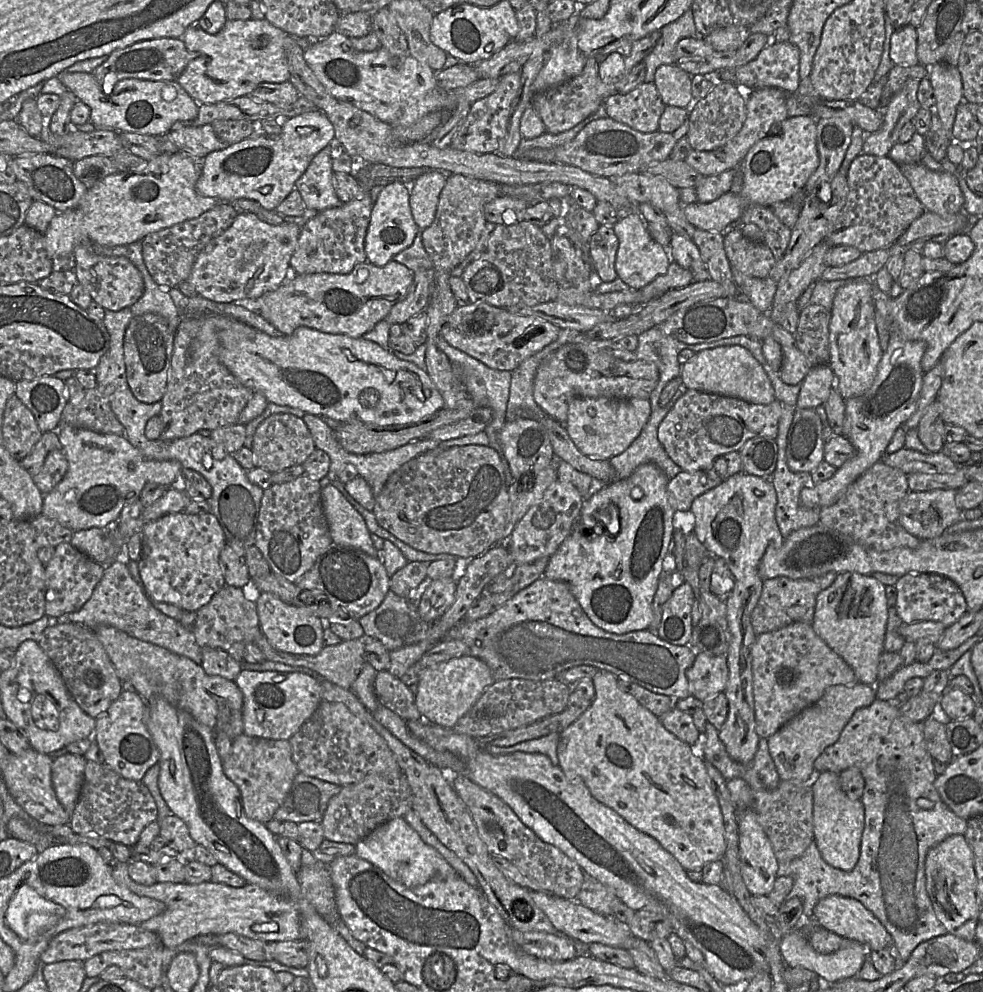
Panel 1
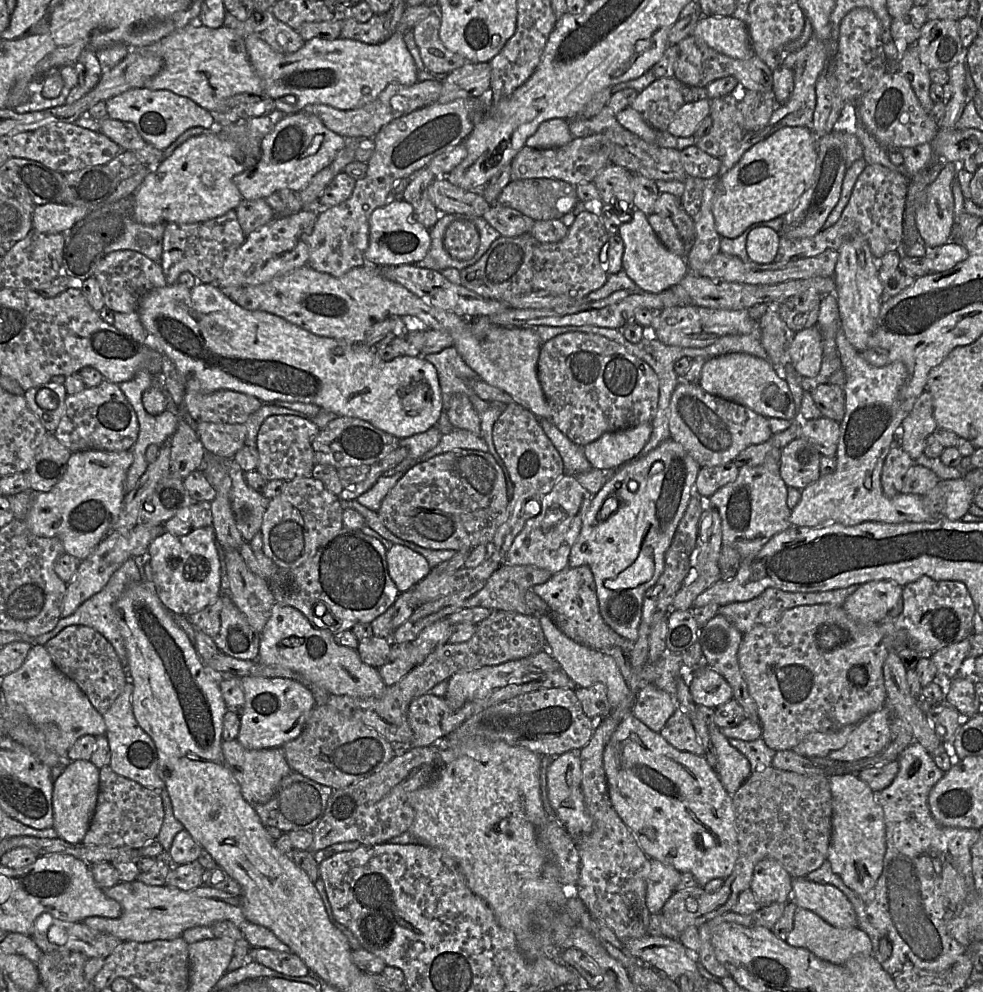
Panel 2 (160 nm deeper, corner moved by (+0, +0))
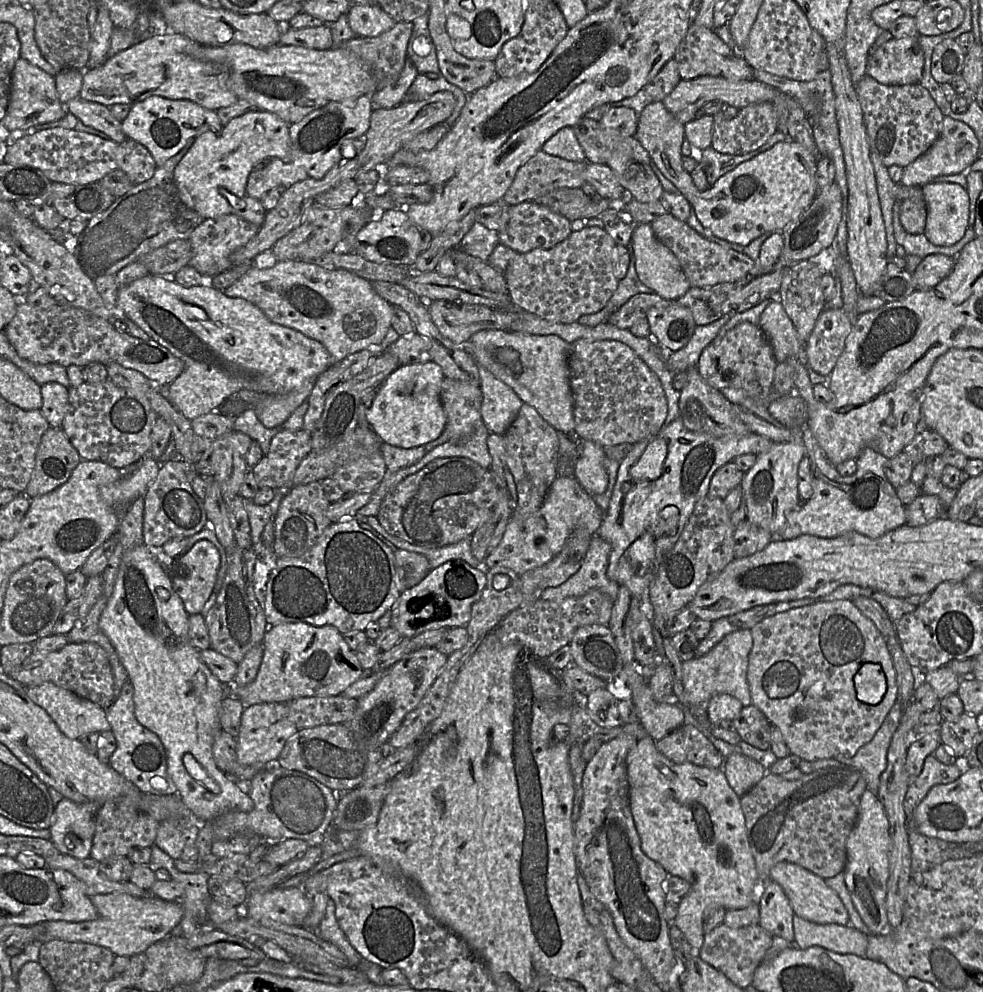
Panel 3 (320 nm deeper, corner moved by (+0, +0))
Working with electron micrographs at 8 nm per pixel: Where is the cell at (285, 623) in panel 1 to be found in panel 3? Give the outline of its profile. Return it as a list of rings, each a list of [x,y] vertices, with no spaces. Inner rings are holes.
[[[303,622],[278,624],[267,629],[262,644],[263,658],[256,679],[243,687],[228,688],[229,694],[239,699],[244,708],[302,697],[343,695],[363,673],[355,652],[333,626],[318,627]]]

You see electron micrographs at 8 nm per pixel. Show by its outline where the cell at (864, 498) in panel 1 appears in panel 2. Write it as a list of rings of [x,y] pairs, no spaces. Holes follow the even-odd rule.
[[[892,446],[881,473],[881,486],[886,497],[893,498],[902,493],[904,478],[914,464],[915,462],[901,446]]]

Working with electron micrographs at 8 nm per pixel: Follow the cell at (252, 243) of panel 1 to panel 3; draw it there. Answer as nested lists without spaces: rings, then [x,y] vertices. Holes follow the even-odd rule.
[[[314,204],[306,211],[300,225],[280,238],[270,253],[275,261],[319,262],[326,253],[334,250],[349,251],[348,242],[352,243],[354,250],[354,237],[371,218],[373,216],[365,206],[327,208]]]

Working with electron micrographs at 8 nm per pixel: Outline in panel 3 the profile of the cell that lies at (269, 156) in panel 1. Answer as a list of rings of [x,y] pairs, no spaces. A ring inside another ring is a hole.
[[[360,95],[353,99],[329,102],[300,121],[290,124],[291,161],[286,163],[280,158],[272,158],[263,169],[254,169],[247,180],[246,194],[262,199],[276,187],[287,188],[309,178],[323,178],[342,159],[343,144],[352,143],[353,139],[358,139],[367,132],[373,108],[370,95]]]

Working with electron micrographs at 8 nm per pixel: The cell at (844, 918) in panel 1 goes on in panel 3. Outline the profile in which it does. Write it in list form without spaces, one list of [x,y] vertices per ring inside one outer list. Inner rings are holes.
[[[779,862],[771,868],[769,879],[780,885],[794,914],[818,924],[849,925],[847,909],[837,893],[825,883],[823,878],[797,864]]]

